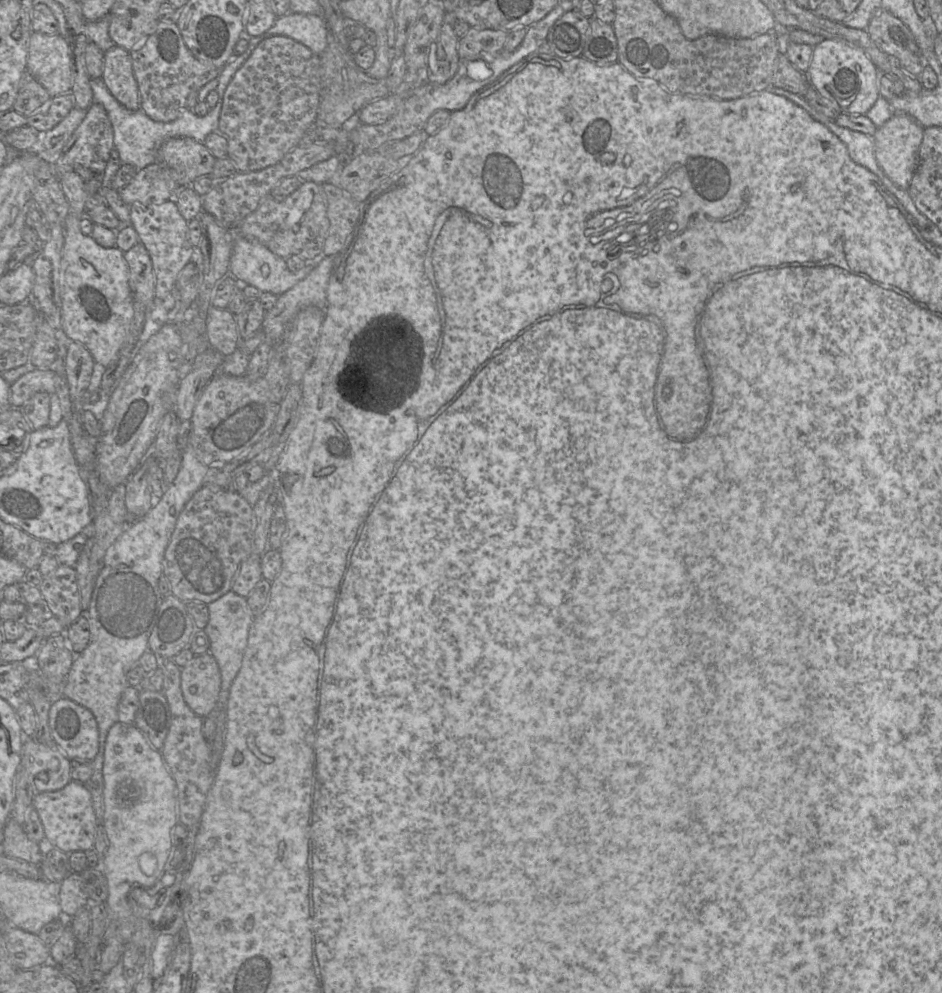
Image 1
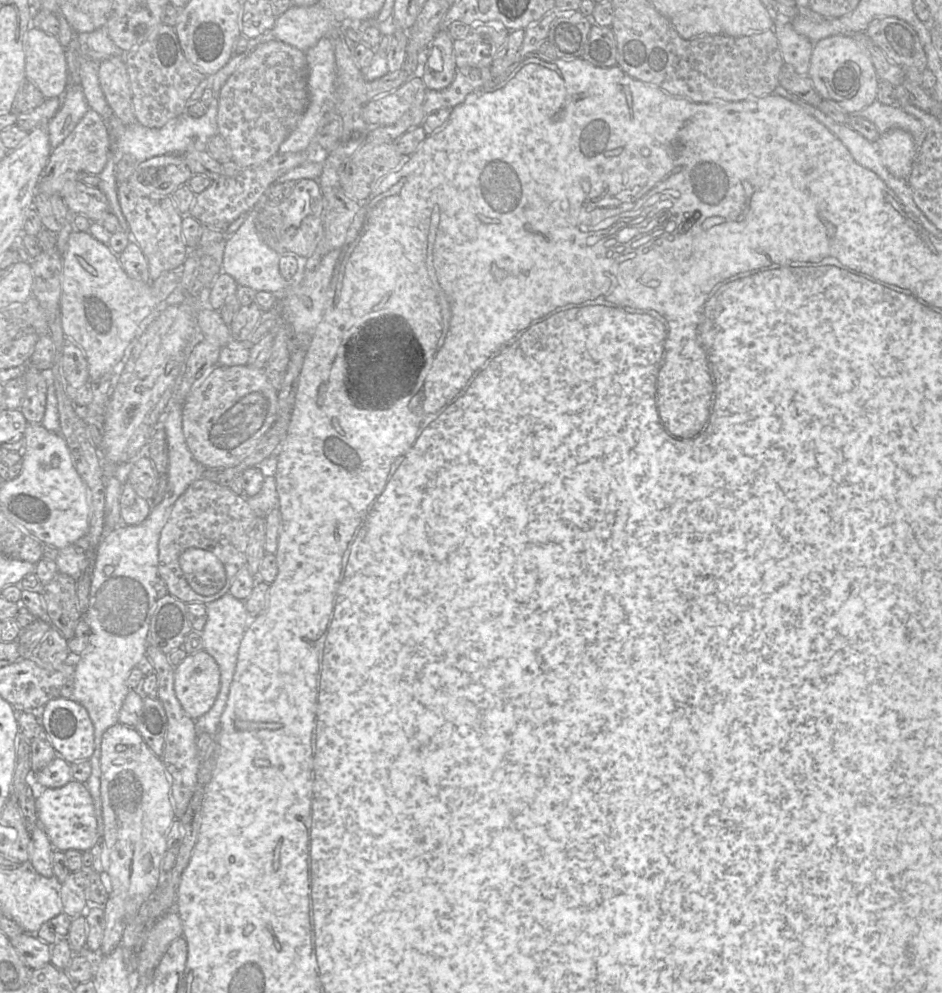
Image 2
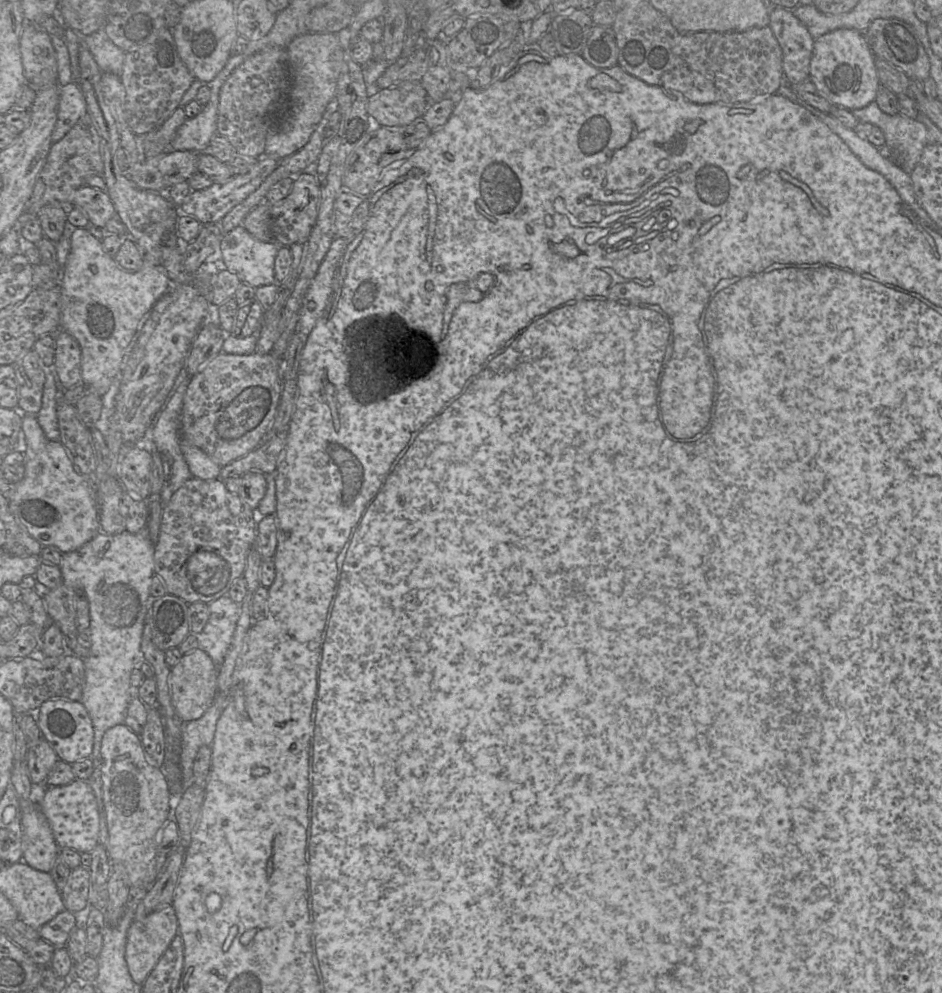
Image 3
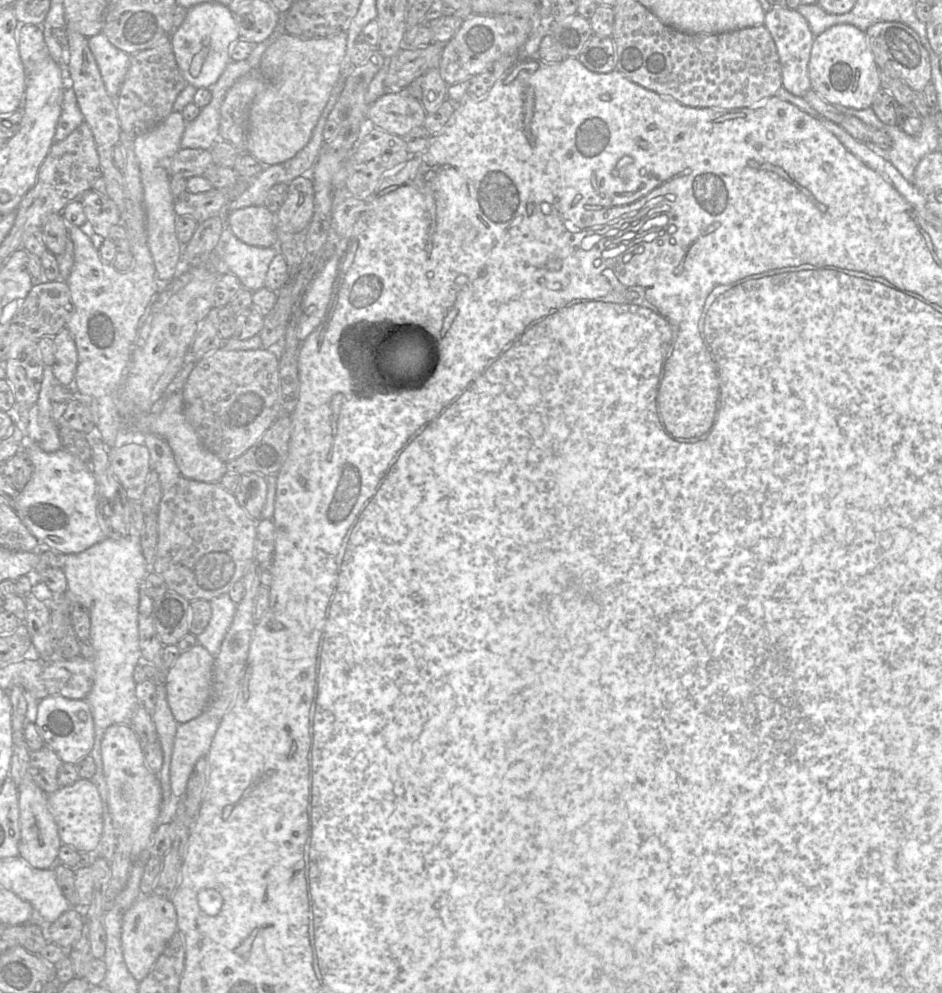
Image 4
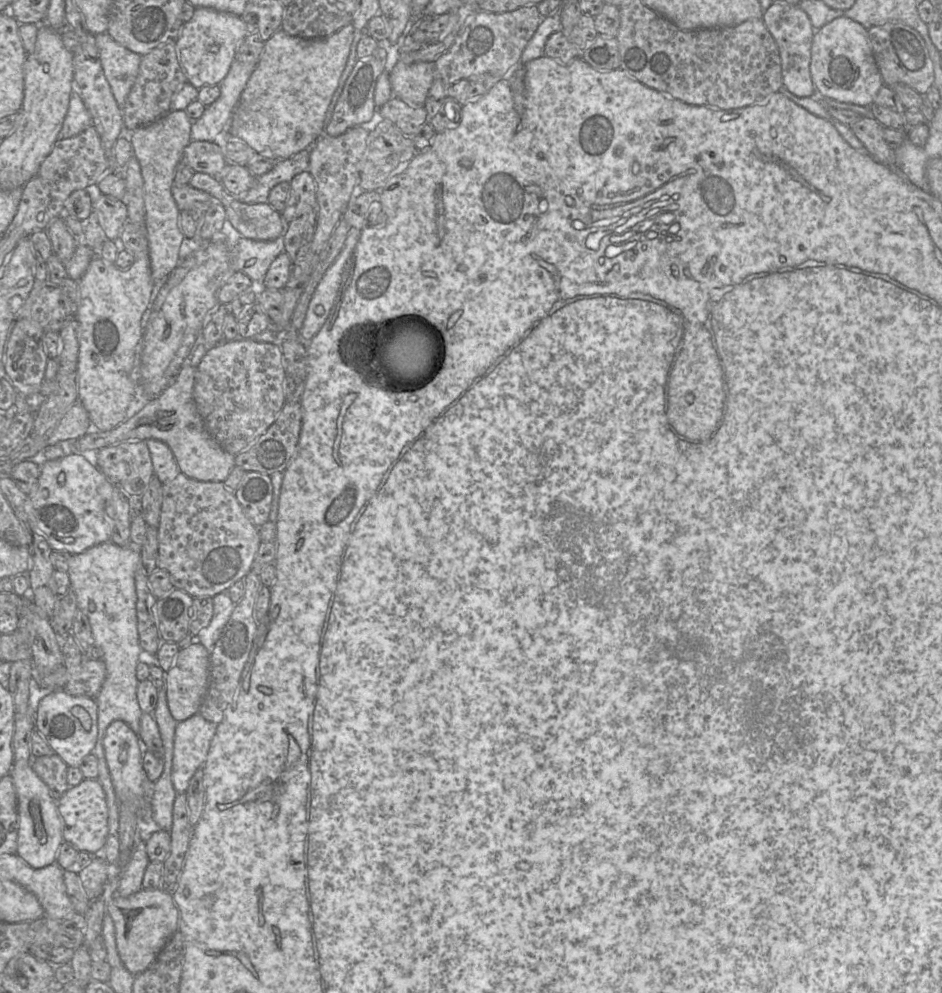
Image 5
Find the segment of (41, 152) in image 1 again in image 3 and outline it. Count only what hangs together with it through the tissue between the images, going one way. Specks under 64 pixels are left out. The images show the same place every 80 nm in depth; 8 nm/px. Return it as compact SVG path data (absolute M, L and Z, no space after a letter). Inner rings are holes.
M76 82L59 87L57 120L52 132L52 143L61 140L87 113L83 93Z

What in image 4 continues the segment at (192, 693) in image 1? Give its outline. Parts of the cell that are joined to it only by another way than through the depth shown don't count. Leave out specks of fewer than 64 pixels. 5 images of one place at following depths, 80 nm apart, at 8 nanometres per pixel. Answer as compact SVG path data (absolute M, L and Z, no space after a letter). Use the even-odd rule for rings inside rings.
M197 644L187 651L182 651L171 668L165 672L168 704L178 724L192 720L206 710L212 692L214 659L206 648Z

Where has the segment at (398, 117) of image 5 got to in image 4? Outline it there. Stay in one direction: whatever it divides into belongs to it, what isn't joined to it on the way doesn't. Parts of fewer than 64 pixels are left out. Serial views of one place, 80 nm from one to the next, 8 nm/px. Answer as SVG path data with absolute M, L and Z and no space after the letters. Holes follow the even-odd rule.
M407 89L385 92L367 111L367 118L375 127L401 137L413 128L423 126L425 116L421 101L411 96Z

